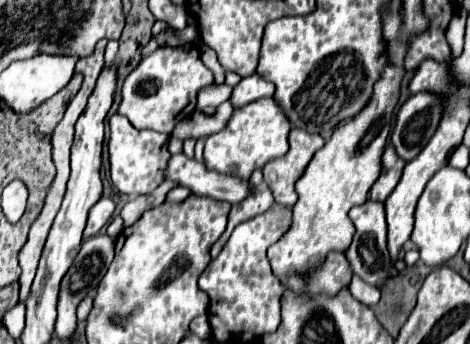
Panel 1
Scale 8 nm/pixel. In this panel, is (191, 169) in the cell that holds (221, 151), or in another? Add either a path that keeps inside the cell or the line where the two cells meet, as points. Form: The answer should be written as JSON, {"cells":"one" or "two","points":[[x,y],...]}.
{"cells":"two","points":[[203,162],[205,164],[205,167],[209,168],[210,170],[221,172],[226,176],[233,176],[235,179],[248,181]]}

